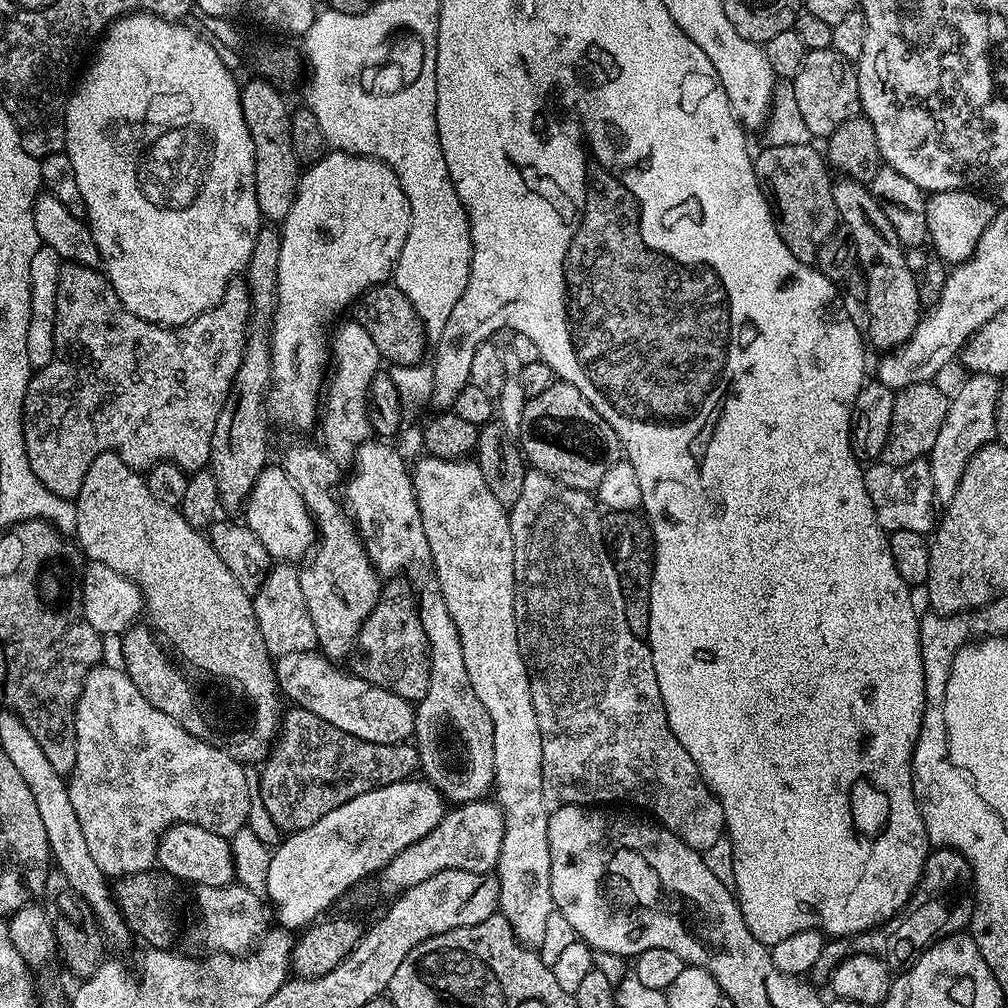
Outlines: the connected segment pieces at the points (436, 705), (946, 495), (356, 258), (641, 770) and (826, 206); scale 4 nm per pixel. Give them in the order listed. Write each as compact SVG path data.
M372 438L357 448L350 465L352 477L349 480L347 477L342 496L355 523L356 533L364 543L368 560L377 573L387 578L413 568L424 583L418 595L418 607L422 630L428 639L432 669L430 686L415 705L415 755L419 767L420 764L424 767L423 779L433 784L445 801L453 805L470 804L485 799L496 783L494 726L486 706L478 702L478 694L474 694L474 686L470 686L458 626L454 626L454 618L450 618L450 610L446 610L440 585L430 571L432 555L426 542L426 530L422 530L422 514L418 510L409 465L404 465L403 458L388 444L391 443Z
M972 374L967 377L969 380L961 386L948 402L948 413L942 422L942 430L938 430L938 439L934 441L930 453L929 464L931 474L934 478L934 490L936 491L937 501L947 502L954 498L958 490L958 482L974 454L982 446L993 443L996 434L996 403L1000 393L1001 381L994 376L985 376L983 374Z
M332 150L316 164L303 169L294 206L290 206L290 214L286 214L279 229L276 311L270 321L270 400L276 403L276 416L282 423L293 424L296 428L308 428L311 424L313 427L317 423L322 385L330 364L330 336L327 331L324 333L324 327L343 308L351 309L373 284L385 283L393 275L396 259L402 254L410 230L411 217L410 202L400 189L394 170L380 160Z
M528 470L524 473L522 494L518 494L518 502L514 502L514 506L508 512L508 521L514 538L514 582L516 583L514 614L518 646L528 671L532 705L534 714L538 718L538 730L542 734L542 798L549 809L561 808L564 804L608 806L611 805L611 800L633 800L636 804L645 804L657 816L653 817L663 827L669 828L677 838L686 842L686 846L703 854L708 847L713 846L714 842L725 835L722 806L715 794L706 786L704 775L698 770L694 758L686 754L682 742L678 742L674 730L670 730L662 694L658 690L658 674L654 674L652 652L641 637L633 634L626 622L622 590L618 582L618 574L612 565L612 555L608 553L608 547L604 544L602 512L597 501L587 492L558 482L550 474Z
M811 143L806 145L767 145L762 147L760 153L757 151L754 156L756 177L760 183L760 189L772 206L778 234L782 238L782 242L786 242L786 246L790 246L790 254L794 254L794 258L807 264L812 264L815 261L822 245L834 235L840 224L840 215L834 206L834 194L832 193L834 180L833 177L828 177L829 165L826 163L821 149L819 152L814 147Z

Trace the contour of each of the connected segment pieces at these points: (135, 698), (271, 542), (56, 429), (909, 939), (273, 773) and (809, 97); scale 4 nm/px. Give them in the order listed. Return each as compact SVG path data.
M104 667L90 669L76 703L76 757L74 770L66 781L87 849L106 877L149 871L156 864L160 836L172 824L202 826L225 838L245 827L249 823L248 807L252 800L254 804L253 793L252 796L248 793L245 765L230 758L222 749L184 732L174 718L146 702L127 672L119 667Z
M264 467L258 474L247 500L242 505L242 520L254 534L258 534L262 546L266 546L269 557L276 562L303 561L317 543L316 525L308 512L302 494L294 482L284 473L283 467Z
M65 263L58 274L58 302L54 314L54 356L46 366L35 369L33 378L28 384L24 399L24 441L26 442L26 458L30 458L30 470L54 494L75 501L82 490L82 478L86 478L86 470L90 470L90 462L107 452L114 453L126 466L137 470L147 470L161 462L177 464L183 472L189 474L199 472L208 464L212 439L214 438L214 422L218 422L218 414L222 414L222 406L228 397L234 374L238 374L238 366L244 353L244 343L248 337L248 322L252 318L252 303L247 279L230 280L222 298L210 310L198 314L188 324L161 326L151 324L126 310L112 288L107 275L95 267L82 264Z
M936 848L929 851L924 863L924 873L920 875L920 885L916 887L903 909L883 926L871 928L869 932L829 939L818 962L814 962L811 979L827 981L832 971L854 954L879 956L889 969L903 969L940 937L963 933L972 923L973 899L972 867L965 856L952 848Z
M295 706L289 709L289 712L287 709L283 713L276 743L273 744L267 760L263 761L259 769L261 770L259 803L260 800L264 803L265 814L281 828L281 833L297 832L314 826L314 822L318 822L322 814L330 814L330 810L342 806L342 802L350 802L350 798L358 798L358 794L366 794L371 788L379 788L382 782L393 775L392 771L396 771L395 775L400 778L413 775L414 760L411 755L392 756L389 760L380 761L380 756L376 753L379 751L373 750L364 740L343 734L330 734L327 722L310 714L310 710Z
M831 47L805 51L798 74L791 77L790 85L799 113L814 138L826 138L846 122L846 118L861 115L858 74L853 61L842 58Z

